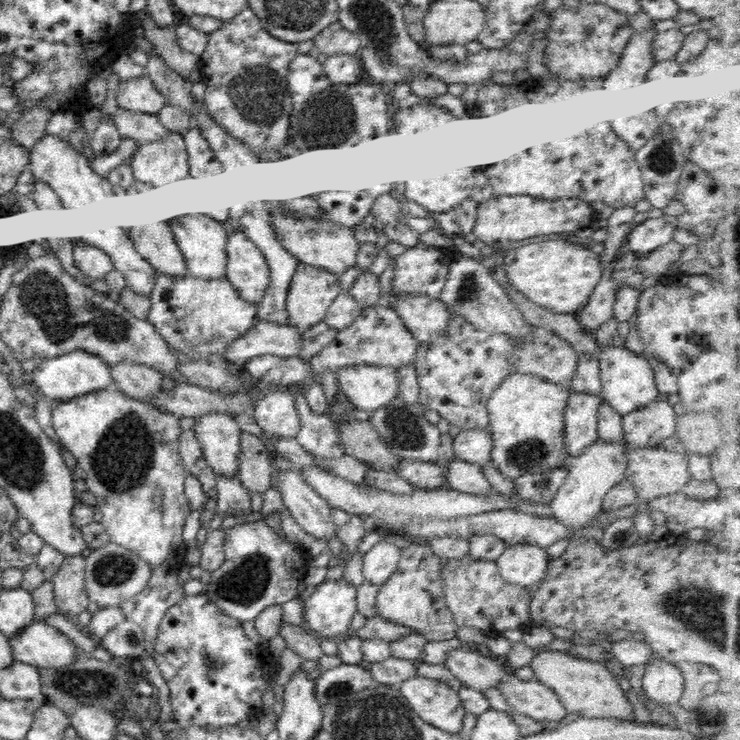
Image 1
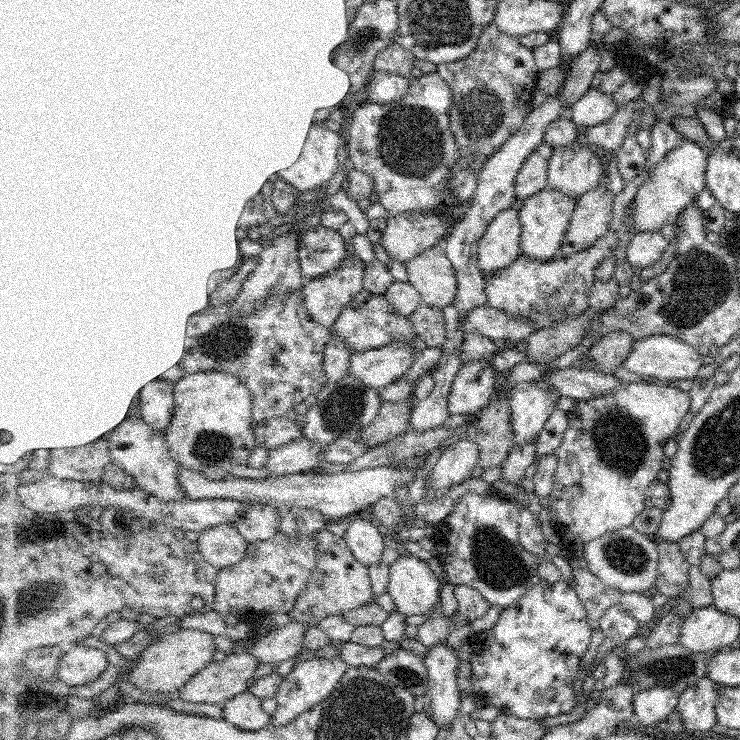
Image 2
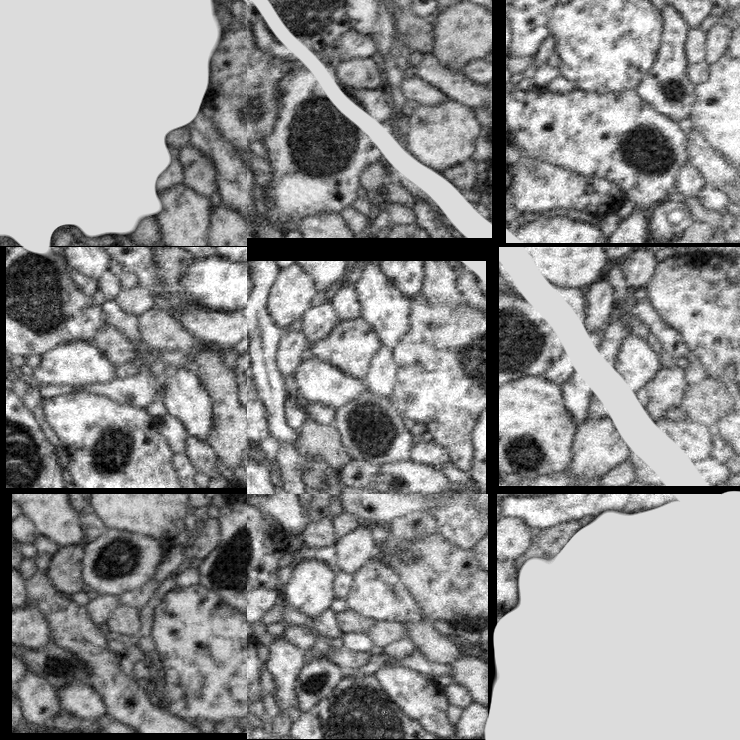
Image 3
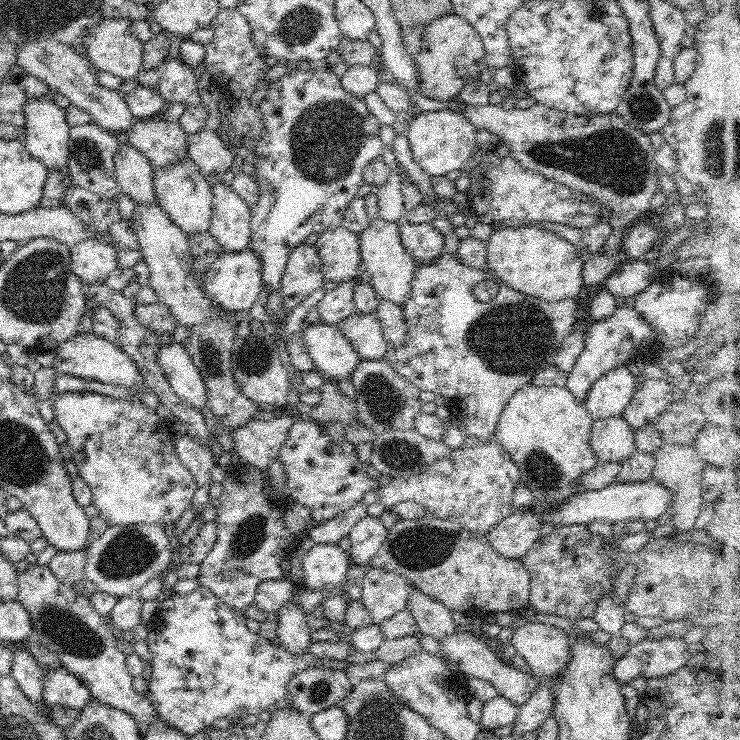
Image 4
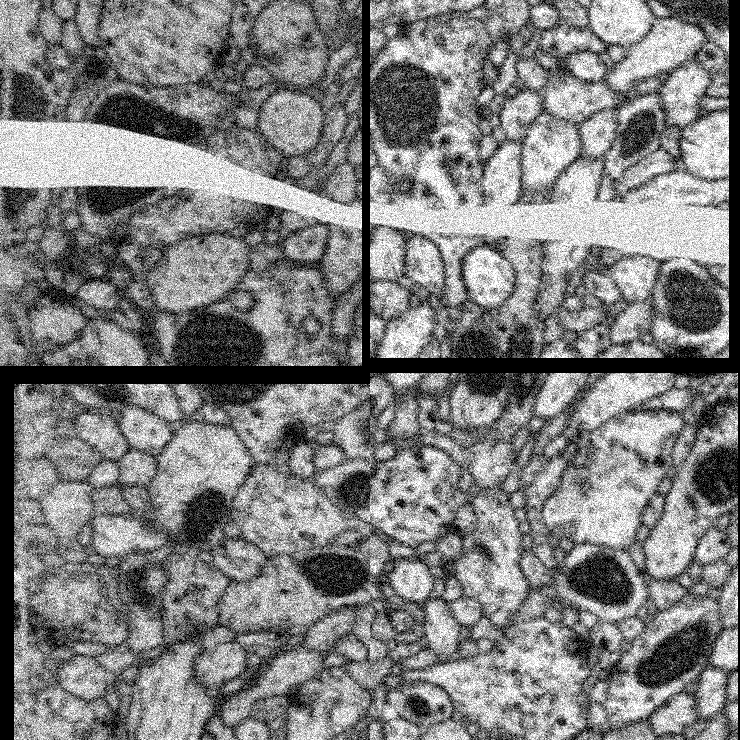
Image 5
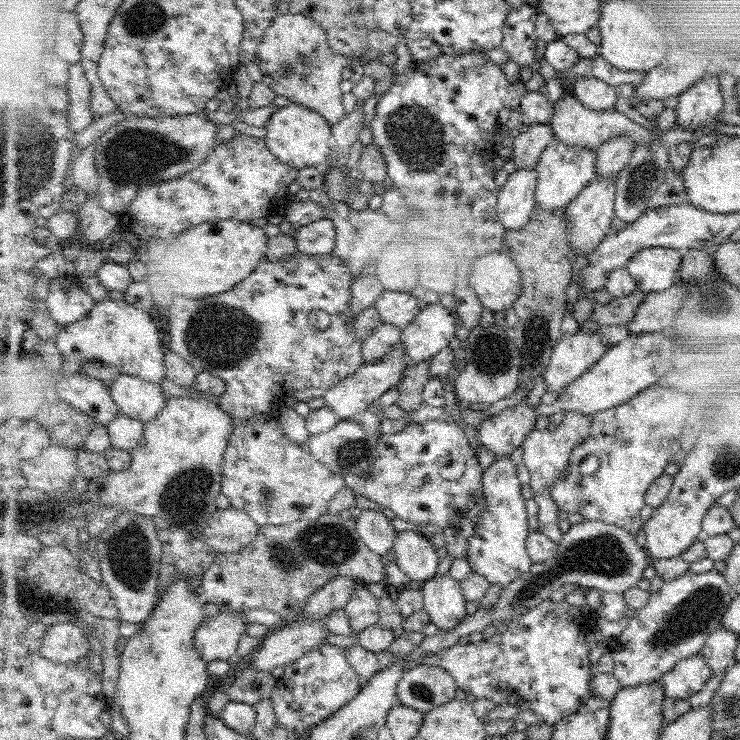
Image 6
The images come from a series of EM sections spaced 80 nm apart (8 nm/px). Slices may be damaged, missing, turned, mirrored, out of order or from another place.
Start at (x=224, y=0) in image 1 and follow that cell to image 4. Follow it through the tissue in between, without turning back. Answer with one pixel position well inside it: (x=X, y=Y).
(x=179, y=16)

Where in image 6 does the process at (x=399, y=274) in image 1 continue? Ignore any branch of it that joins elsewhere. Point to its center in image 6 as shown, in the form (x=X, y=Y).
(x=320, y=238)

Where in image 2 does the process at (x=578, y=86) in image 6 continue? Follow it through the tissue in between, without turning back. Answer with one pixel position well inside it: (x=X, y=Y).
(x=595, y=107)

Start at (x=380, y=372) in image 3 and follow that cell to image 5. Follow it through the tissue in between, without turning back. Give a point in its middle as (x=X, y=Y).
(x=347, y=306)

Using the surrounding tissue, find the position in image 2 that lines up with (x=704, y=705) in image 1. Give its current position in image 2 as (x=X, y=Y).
(x=38, y=690)

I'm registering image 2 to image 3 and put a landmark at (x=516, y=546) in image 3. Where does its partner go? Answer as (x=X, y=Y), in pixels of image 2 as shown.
(x=215, y=550)

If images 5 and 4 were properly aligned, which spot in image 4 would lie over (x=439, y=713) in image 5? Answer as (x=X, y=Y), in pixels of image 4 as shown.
(x=296, y=699)

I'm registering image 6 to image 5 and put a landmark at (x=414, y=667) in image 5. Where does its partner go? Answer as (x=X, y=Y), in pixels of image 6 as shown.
(x=418, y=654)

